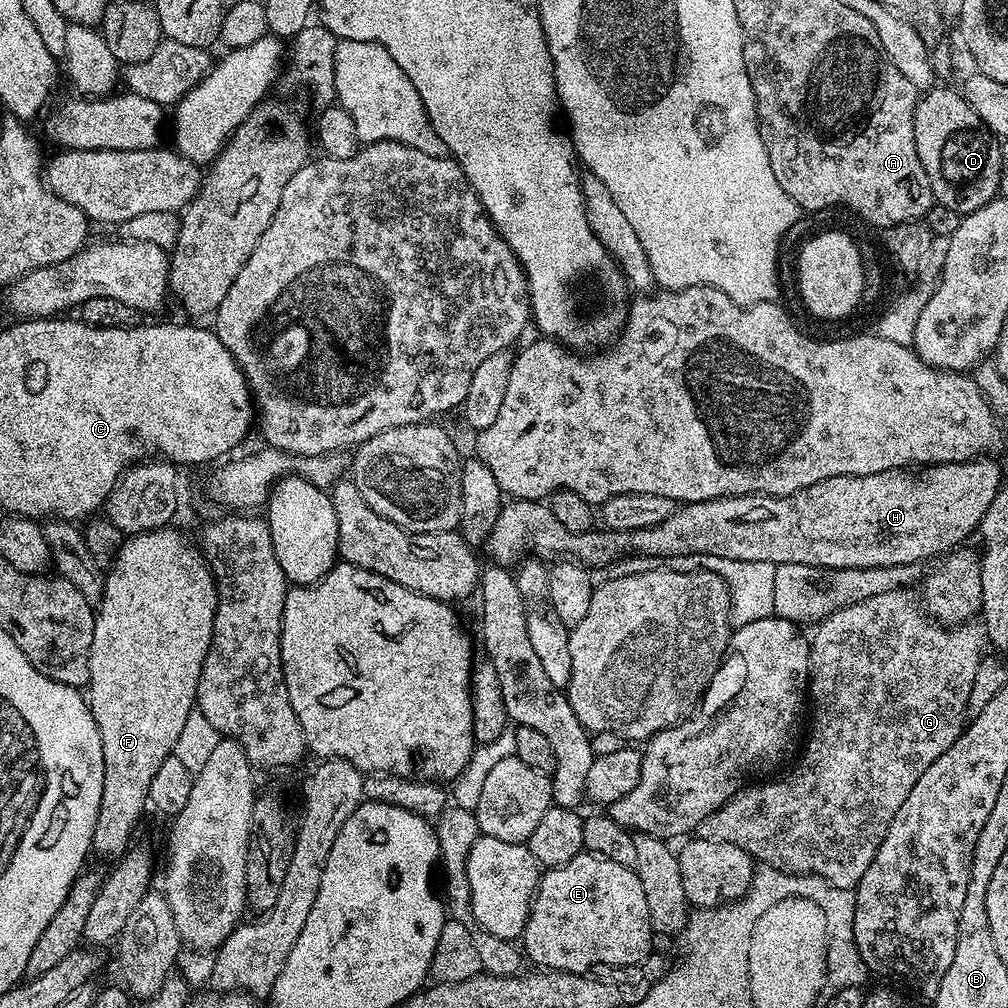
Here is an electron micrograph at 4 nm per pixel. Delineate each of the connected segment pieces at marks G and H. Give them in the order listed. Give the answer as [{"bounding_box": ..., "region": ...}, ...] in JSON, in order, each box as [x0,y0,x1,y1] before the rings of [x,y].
[{"bounding_box":[698,588,986,889],"region":[[[899,588],[890,590],[890,594],[874,594],[874,598],[866,598],[857,604],[839,608],[815,625],[816,633],[811,633],[809,650],[809,676],[807,691],[810,693],[810,722],[812,718],[812,733],[807,733],[799,753],[800,761],[789,776],[781,780],[768,780],[765,784],[756,784],[753,788],[744,786],[736,796],[710,814],[700,824],[698,832],[705,840],[733,843],[749,853],[761,865],[777,868],[780,872],[791,872],[797,876],[821,876],[828,884],[836,888],[855,889],[860,883],[862,874],[870,870],[870,862],[874,862],[874,854],[878,854],[878,846],[882,846],[882,838],[886,838],[886,830],[890,830],[890,822],[894,822],[894,814],[906,802],[910,790],[914,790],[914,782],[930,770],[933,762],[938,762],[950,746],[960,737],[966,727],[966,717],[969,715],[970,686],[974,686],[974,674],[978,671],[978,662],[985,647],[986,640],[975,623],[945,626],[939,620],[932,619],[927,611],[911,596],[911,591]]]},{"bounding_box":[486,458,1002,570],"region":[[[977,458],[968,461],[966,464],[933,464],[925,467],[923,471],[921,471],[924,473],[920,476],[920,484],[914,477],[907,476],[907,471],[893,470],[890,472],[879,472],[878,474],[866,474],[865,476],[826,478],[814,486],[803,488],[789,496],[758,496],[755,494],[751,496],[723,496],[717,500],[703,500],[697,504],[684,504],[683,506],[677,507],[662,522],[658,522],[658,526],[643,528],[642,530],[630,530],[629,532],[593,530],[583,532],[582,534],[570,534],[570,530],[566,530],[566,526],[562,526],[562,522],[558,522],[558,518],[554,518],[552,509],[547,503],[537,502],[535,500],[509,499],[500,509],[498,518],[494,522],[494,526],[488,535],[486,547],[488,547],[489,554],[492,555],[491,563],[496,566],[519,565],[525,557],[531,554],[536,558],[548,558],[546,556],[556,556],[552,558],[568,557],[575,560],[577,564],[584,565],[584,567],[589,570],[595,570],[597,568],[611,569],[613,567],[612,564],[618,563],[619,560],[626,559],[627,556],[665,556],[665,558],[671,558],[674,556],[685,556],[686,554],[714,554],[718,558],[730,558],[731,560],[741,560],[742,562],[770,562],[774,565],[798,562],[799,564],[805,564],[811,568],[819,568],[821,570],[831,570],[834,568],[873,568],[874,566],[898,566],[899,564],[923,565],[925,563],[924,560],[930,559],[931,556],[940,558],[945,554],[951,553],[953,550],[959,549],[961,545],[963,545],[960,543],[962,543],[971,532],[973,535],[973,533],[979,529],[986,510],[990,510],[994,498],[1002,487],[1000,468],[992,460],[995,459]]]}]

